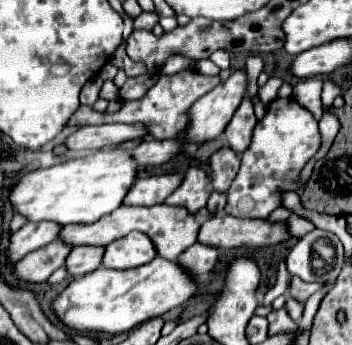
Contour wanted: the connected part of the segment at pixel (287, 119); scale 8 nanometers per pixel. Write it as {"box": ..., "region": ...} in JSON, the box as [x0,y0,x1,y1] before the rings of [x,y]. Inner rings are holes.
{"box":[225,98,321,218],"region":[[[277,98],[267,106],[265,118],[257,122],[251,146],[241,154],[241,168],[227,190],[225,212],[237,218],[267,218],[281,206],[281,192],[295,190],[295,180],[305,162],[319,150],[321,134],[311,112],[293,98]]]}

